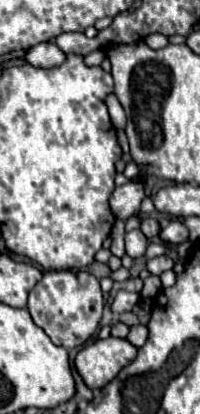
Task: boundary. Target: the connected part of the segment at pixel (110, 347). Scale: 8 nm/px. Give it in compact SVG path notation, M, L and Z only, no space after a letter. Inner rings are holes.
M123 338L95 340L79 350L75 356L75 368L87 388L103 388L111 378L119 374L137 354L137 348Z

